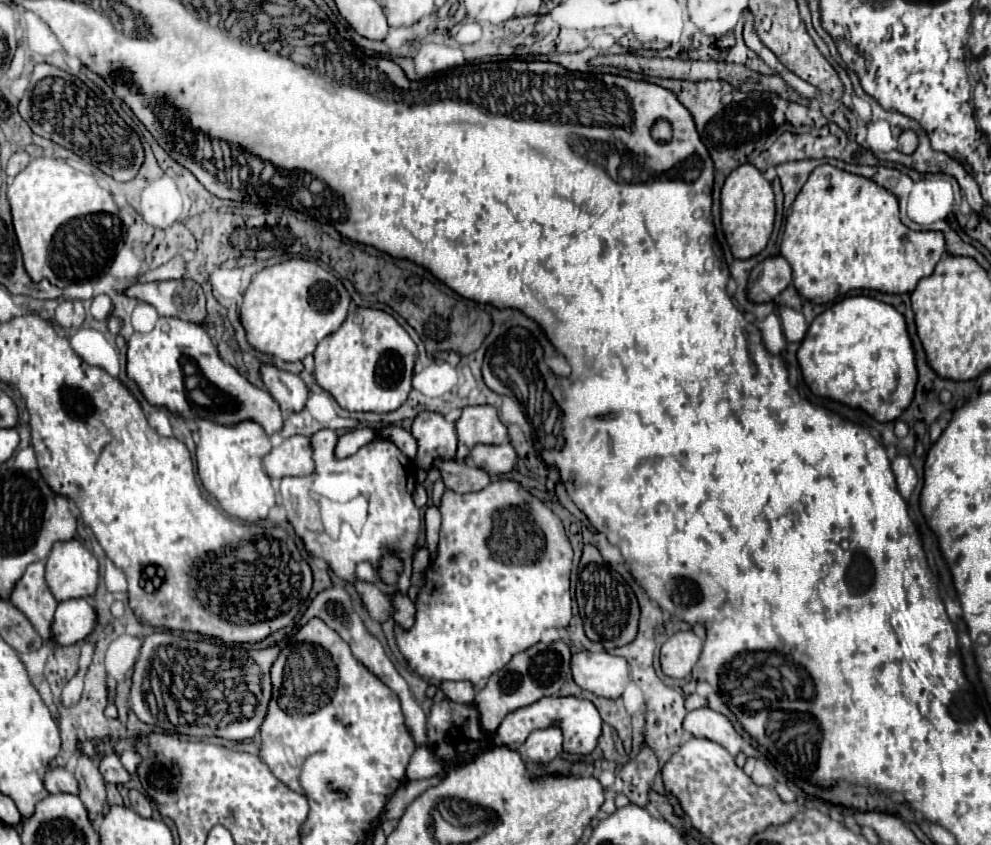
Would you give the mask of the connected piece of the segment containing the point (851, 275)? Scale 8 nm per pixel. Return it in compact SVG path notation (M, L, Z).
M821 164L811 172L793 202L781 242L781 256L787 258L793 268L793 286L803 298L815 304L833 302L849 290L879 290L887 294L913 292L921 278L933 274L943 254L945 240L941 232L915 232L899 220L895 194L865 176L849 174L831 164Z

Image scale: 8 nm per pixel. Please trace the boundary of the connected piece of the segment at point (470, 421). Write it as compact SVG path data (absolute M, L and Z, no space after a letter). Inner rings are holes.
M465 406L457 420L457 438L467 448L475 444L503 444L509 440L507 428L497 418L493 406Z

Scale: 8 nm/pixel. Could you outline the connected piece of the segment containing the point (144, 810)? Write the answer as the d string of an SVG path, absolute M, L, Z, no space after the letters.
M129 790L129 798L131 798L131 806L133 810L137 810L137 814L141 814L143 818L151 816L151 806L145 794L141 794L139 790Z

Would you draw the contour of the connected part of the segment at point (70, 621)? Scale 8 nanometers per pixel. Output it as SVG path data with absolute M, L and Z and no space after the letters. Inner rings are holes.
M85 598L65 600L57 606L55 612L55 624L53 624L55 640L61 646L77 644L93 634L97 622L99 622L97 608L89 604Z

